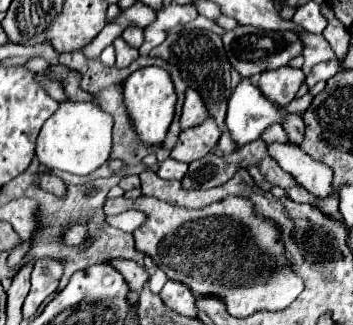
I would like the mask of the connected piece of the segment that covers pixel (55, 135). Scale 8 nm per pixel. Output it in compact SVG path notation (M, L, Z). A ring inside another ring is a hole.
M59 102L59 110L43 124L37 136L35 156L49 170L65 170L71 174L91 174L107 162L111 152L113 118L91 102Z

